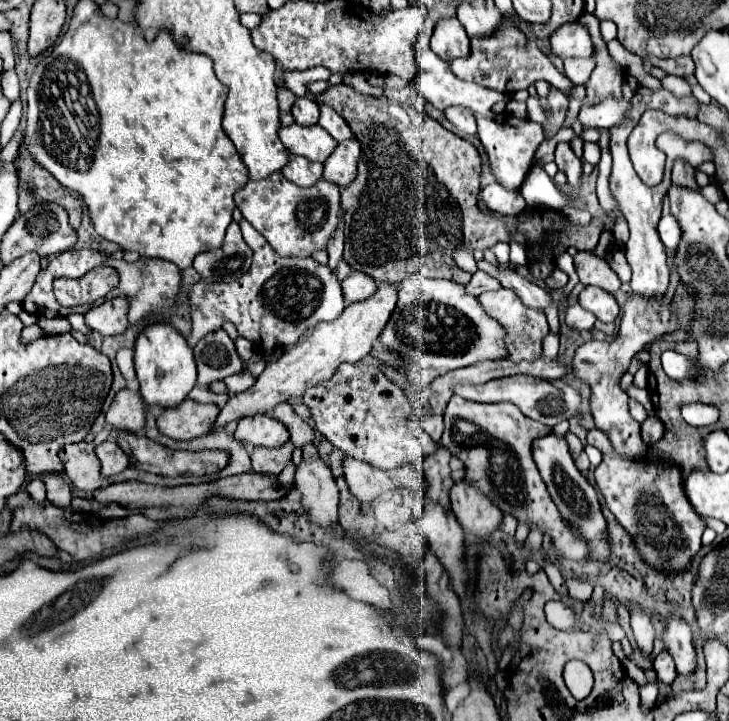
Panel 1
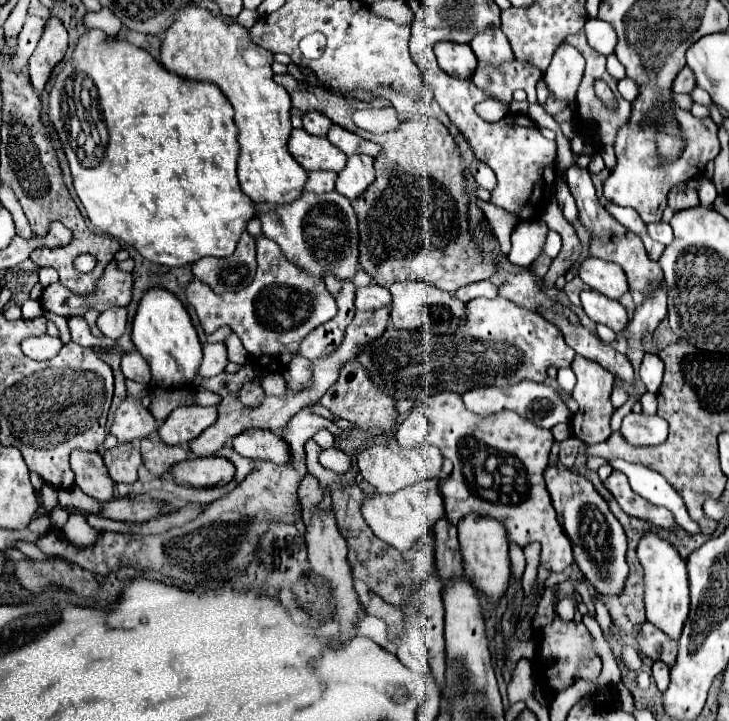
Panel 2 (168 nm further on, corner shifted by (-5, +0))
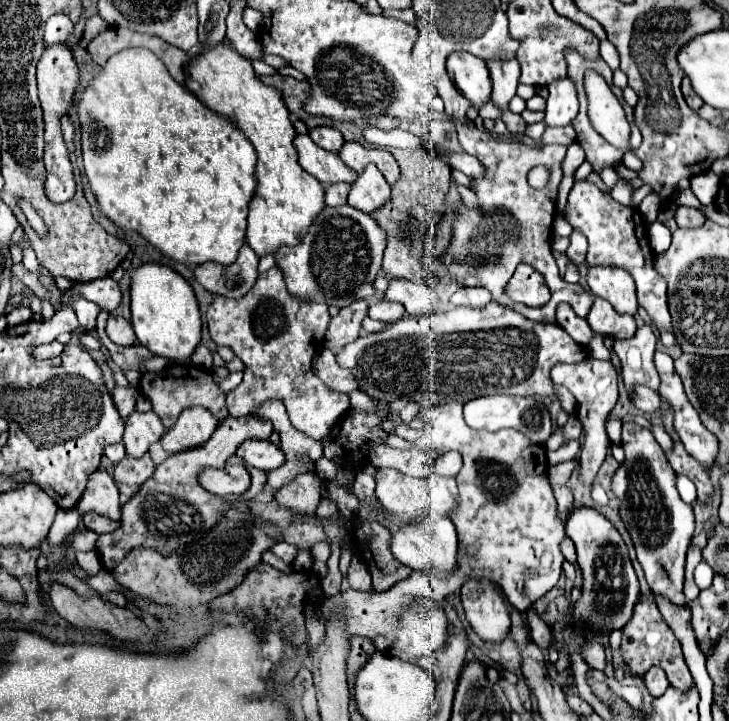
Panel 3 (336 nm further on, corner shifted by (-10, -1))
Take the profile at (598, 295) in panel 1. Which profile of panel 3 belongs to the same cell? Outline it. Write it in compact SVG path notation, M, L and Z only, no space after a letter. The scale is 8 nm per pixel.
M595 298L595 304L587 316L587 322L595 334L611 338L633 338L635 336L635 318L627 314L617 314L611 304L603 298Z

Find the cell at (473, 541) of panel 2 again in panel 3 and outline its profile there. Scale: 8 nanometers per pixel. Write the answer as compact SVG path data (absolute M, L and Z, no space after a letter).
M467 580L461 588L465 618L473 632L489 644L501 644L511 628L511 620L493 580Z

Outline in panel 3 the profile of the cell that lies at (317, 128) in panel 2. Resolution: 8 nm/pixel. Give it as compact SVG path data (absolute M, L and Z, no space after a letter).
M317 126L309 132L309 136L317 146L321 146L329 152L339 152L341 146L345 144L341 132L337 128L331 128L331 126Z

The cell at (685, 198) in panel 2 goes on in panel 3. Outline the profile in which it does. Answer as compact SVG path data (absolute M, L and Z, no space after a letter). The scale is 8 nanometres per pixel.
M679 206L675 212L675 220L677 220L679 228L697 228L705 222L705 216L697 208Z

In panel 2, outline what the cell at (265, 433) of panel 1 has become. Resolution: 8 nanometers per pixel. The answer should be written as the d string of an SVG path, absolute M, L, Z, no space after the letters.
M248 429L232 439L232 447L250 459L268 459L274 463L286 463L290 459L290 445L274 431Z

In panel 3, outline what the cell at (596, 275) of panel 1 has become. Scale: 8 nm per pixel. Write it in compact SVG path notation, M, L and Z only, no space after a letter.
M593 266L587 274L589 290L607 300L619 314L635 314L637 312L637 296L635 296L635 282L629 272L621 268L607 268L607 266Z

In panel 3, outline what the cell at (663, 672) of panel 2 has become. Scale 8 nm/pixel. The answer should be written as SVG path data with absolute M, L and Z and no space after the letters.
M655 666L655 668L647 670L647 672L645 672L645 676L643 676L643 680L645 680L647 692L649 692L653 698L659 698L659 696L669 688L667 676L665 676L665 672L663 672L659 666Z

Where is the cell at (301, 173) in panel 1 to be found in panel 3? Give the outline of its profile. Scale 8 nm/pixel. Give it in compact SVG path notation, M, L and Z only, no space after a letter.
M333 184L325 190L325 204L327 206L343 206L347 204L347 194L351 186L349 184Z

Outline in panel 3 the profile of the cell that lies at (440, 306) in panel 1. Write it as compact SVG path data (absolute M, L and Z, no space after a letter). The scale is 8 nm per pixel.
M391 278L389 288L383 294L385 300L393 300L405 306L409 316L419 316L427 312L437 312L437 296L427 284L421 282L411 282L403 278Z

